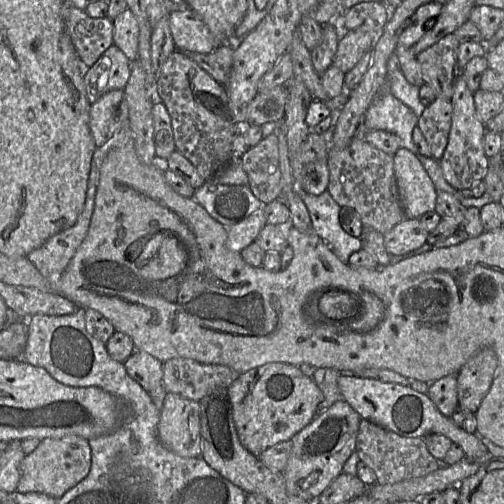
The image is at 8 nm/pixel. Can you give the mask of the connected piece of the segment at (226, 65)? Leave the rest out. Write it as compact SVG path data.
M223 45L209 54L184 52L218 83L225 85L232 70L234 46Z

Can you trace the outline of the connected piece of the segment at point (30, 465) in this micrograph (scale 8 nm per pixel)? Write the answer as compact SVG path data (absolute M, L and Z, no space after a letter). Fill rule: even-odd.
M77 435L45 438L39 441L38 446L31 453L23 457L16 491L38 492L60 498L88 475L90 467L91 448L87 439Z

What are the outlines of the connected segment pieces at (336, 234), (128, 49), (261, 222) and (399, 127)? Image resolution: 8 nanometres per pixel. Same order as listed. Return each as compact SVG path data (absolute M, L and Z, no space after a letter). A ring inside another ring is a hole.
M303 190L300 197L309 211L314 232L342 262L349 263L350 255L362 248L362 240L349 235L342 228L339 221L342 207L328 191L312 195Z
M127 8L114 20L114 44L121 49L130 62L138 59L139 23L131 11Z
M263 207L238 224L228 227L227 248L233 252L240 253L245 247L256 240L266 224L266 215Z
M380 89L369 106L364 120L363 130L384 130L400 138L401 148L409 149L415 155L420 154L412 139L418 117L406 105L397 100L388 90Z

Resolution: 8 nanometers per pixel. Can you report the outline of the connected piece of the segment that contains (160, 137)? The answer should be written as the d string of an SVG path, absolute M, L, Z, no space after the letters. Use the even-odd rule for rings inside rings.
M155 102L152 109L154 120L155 153L159 161L166 162L176 151L171 117L162 102Z

